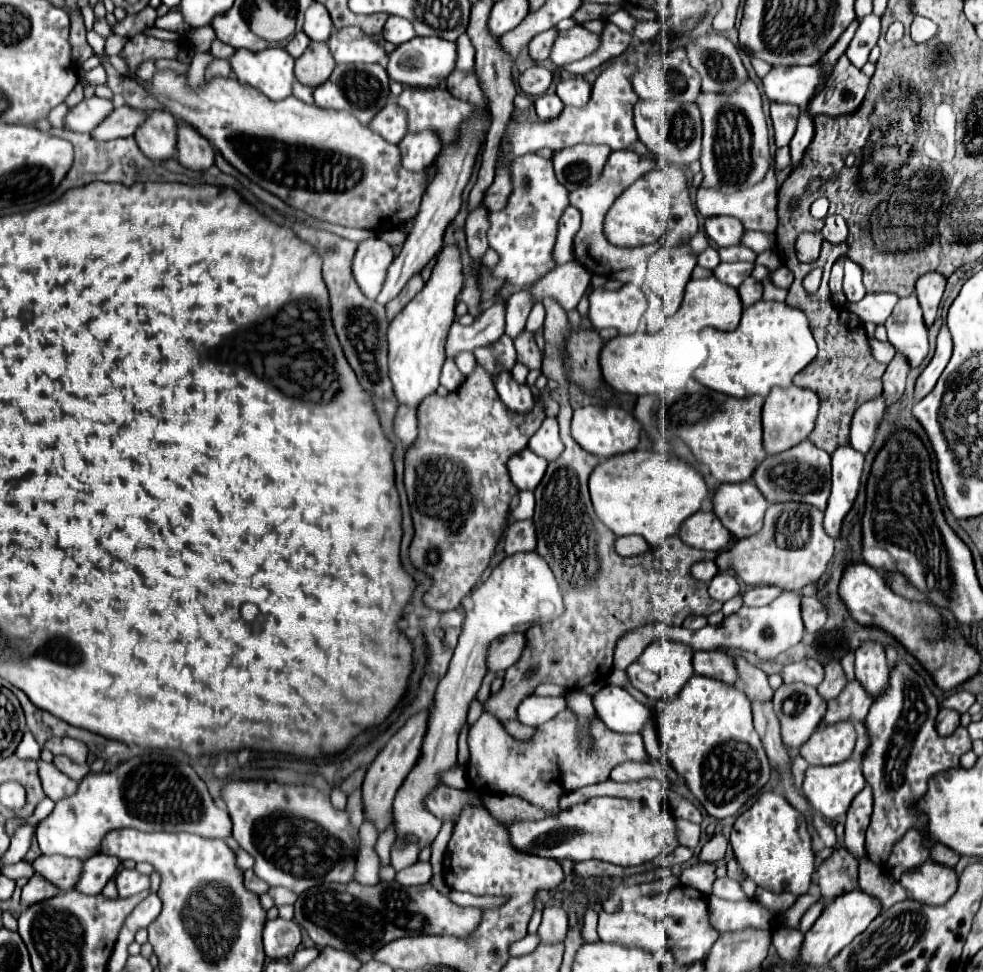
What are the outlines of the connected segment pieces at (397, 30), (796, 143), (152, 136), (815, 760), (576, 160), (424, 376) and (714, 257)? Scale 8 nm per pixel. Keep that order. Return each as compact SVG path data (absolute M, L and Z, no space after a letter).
M388 17L384 29L382 29L382 37L394 45L402 45L406 41L410 41L414 37L414 29L410 25L408 19L400 19L400 17Z
M802 109L802 119L798 119L798 131L794 135L794 139L790 141L790 149L792 149L792 167L796 167L800 163L800 159L804 157L806 147L810 145L810 139L814 135L814 123L812 119L806 115L806 109Z
M150 111L134 139L148 159L160 163L176 153L176 119L168 111Z
M850 721L824 725L800 747L800 755L810 765L836 765L852 757L856 743L856 729Z
M574 145L562 149L552 159L556 179L568 191L592 185L600 177L610 153L608 145Z
M444 245L436 259L424 289L392 319L388 329L390 379L398 401L410 407L418 407L420 401L438 387L442 363L446 359L446 335L454 323L454 309L464 281L458 245Z
M708 247L706 251L702 251L702 253L698 255L698 265L700 265L700 267L714 269L718 263L720 263L720 257L718 257L718 251L716 251L714 247Z

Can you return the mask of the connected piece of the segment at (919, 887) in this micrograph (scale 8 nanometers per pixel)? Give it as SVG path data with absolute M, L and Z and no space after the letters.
M926 861L924 865L906 871L900 883L912 899L928 905L942 905L958 889L958 875L954 867Z

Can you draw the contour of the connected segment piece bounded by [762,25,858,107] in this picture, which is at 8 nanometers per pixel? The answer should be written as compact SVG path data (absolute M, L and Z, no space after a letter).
M850 25L838 43L820 59L818 65L804 65L804 67L772 67L770 73L762 79L764 91L770 101L780 103L794 103L806 107L810 99L816 95L816 89L826 81L832 73L838 57L846 51L850 39L854 37L858 27Z

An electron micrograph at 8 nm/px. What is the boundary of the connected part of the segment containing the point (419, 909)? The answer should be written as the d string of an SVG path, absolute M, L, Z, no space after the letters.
M380 881L374 887L360 883L324 883L298 895L294 921L310 935L318 947L332 947L350 953L376 953L386 943L414 935L450 935L468 939L482 921L482 909L458 907L430 883L400 887L396 881Z

